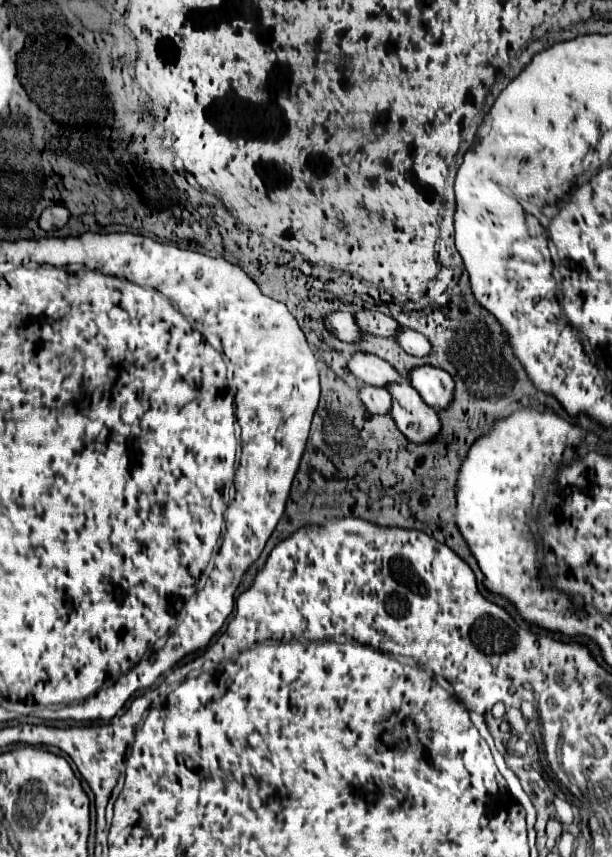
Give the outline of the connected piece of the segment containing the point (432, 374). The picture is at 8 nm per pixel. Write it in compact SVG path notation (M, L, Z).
M430 364L414 366L410 370L410 382L422 394L422 400L436 410L452 402L454 382L452 382L452 376L442 368L436 368Z

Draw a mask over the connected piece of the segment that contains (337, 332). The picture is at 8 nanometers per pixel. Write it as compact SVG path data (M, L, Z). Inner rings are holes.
M330 312L328 316L324 316L324 326L342 342L356 342L362 336L350 312Z

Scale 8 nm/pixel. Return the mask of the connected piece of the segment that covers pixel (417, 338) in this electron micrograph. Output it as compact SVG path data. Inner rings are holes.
M400 328L396 334L396 342L400 348L412 356L426 356L430 352L430 342L420 334L410 328Z

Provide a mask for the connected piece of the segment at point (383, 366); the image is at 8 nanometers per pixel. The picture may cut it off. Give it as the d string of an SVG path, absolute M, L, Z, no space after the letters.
M356 352L348 362L348 370L358 380L370 382L372 386L386 386L388 382L400 382L400 376L388 362L366 352Z

